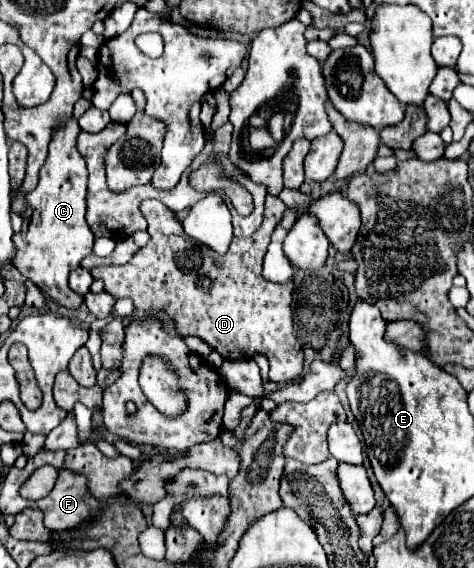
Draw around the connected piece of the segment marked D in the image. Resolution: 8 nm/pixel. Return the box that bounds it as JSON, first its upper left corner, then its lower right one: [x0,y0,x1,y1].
[92,197,302,381]

